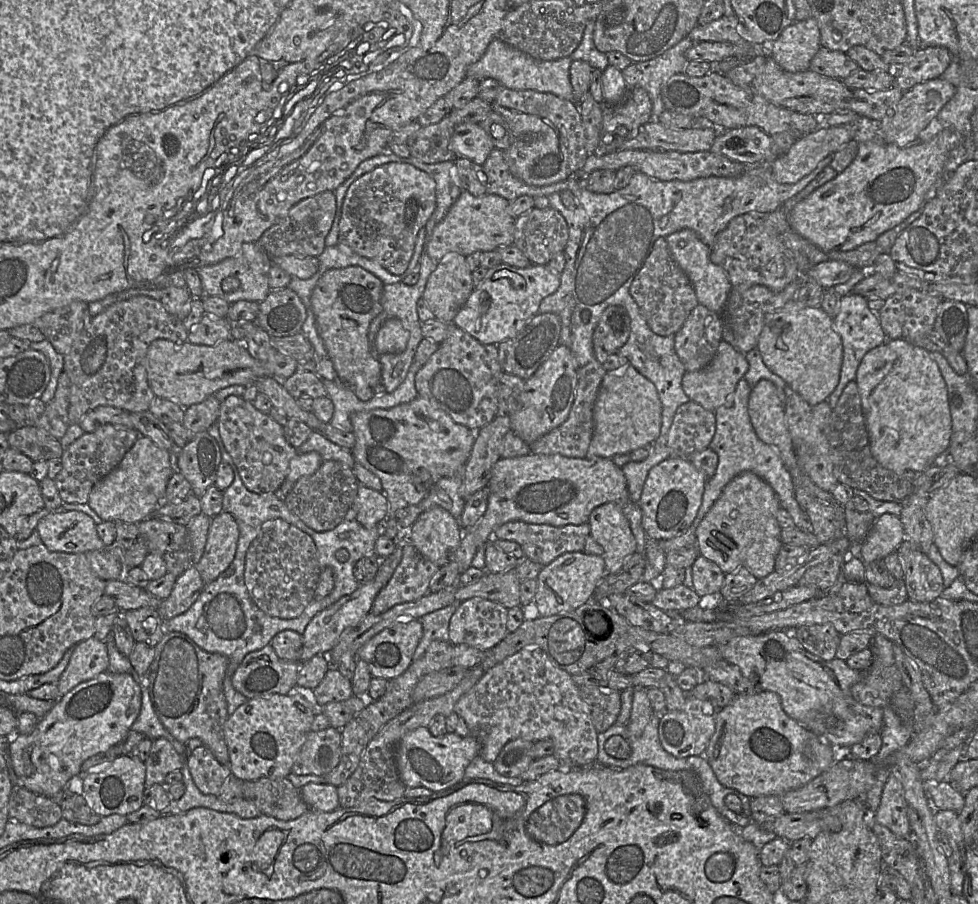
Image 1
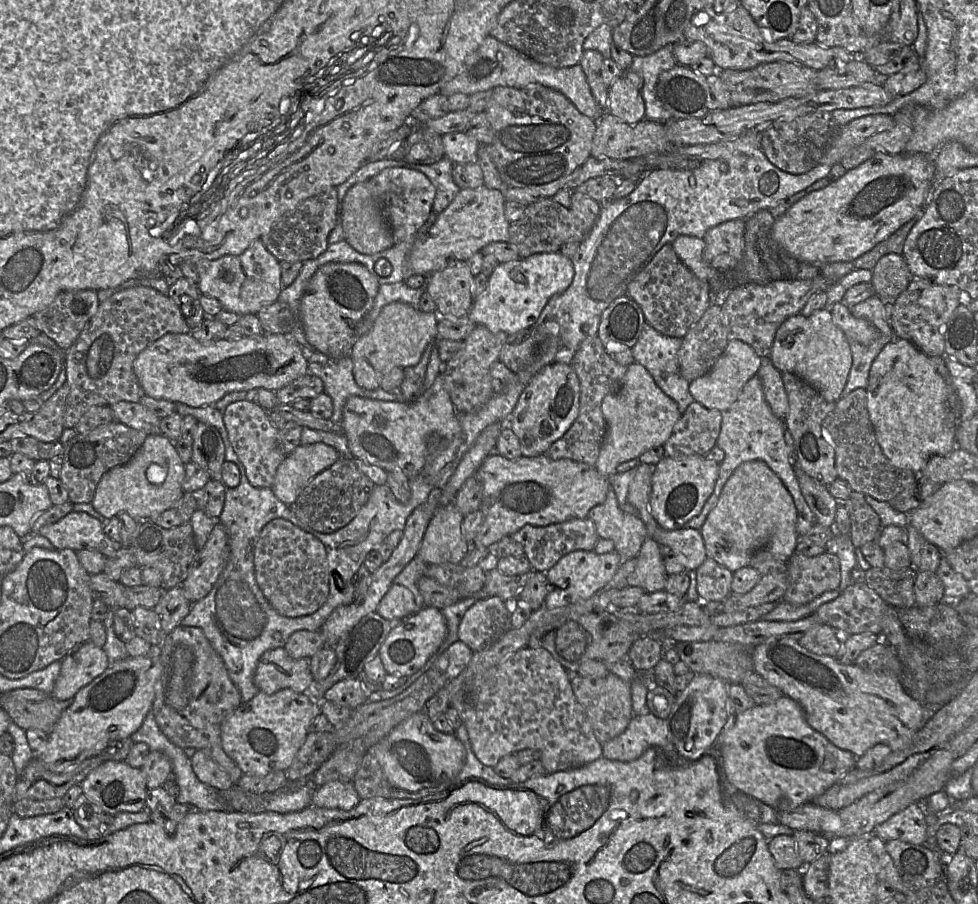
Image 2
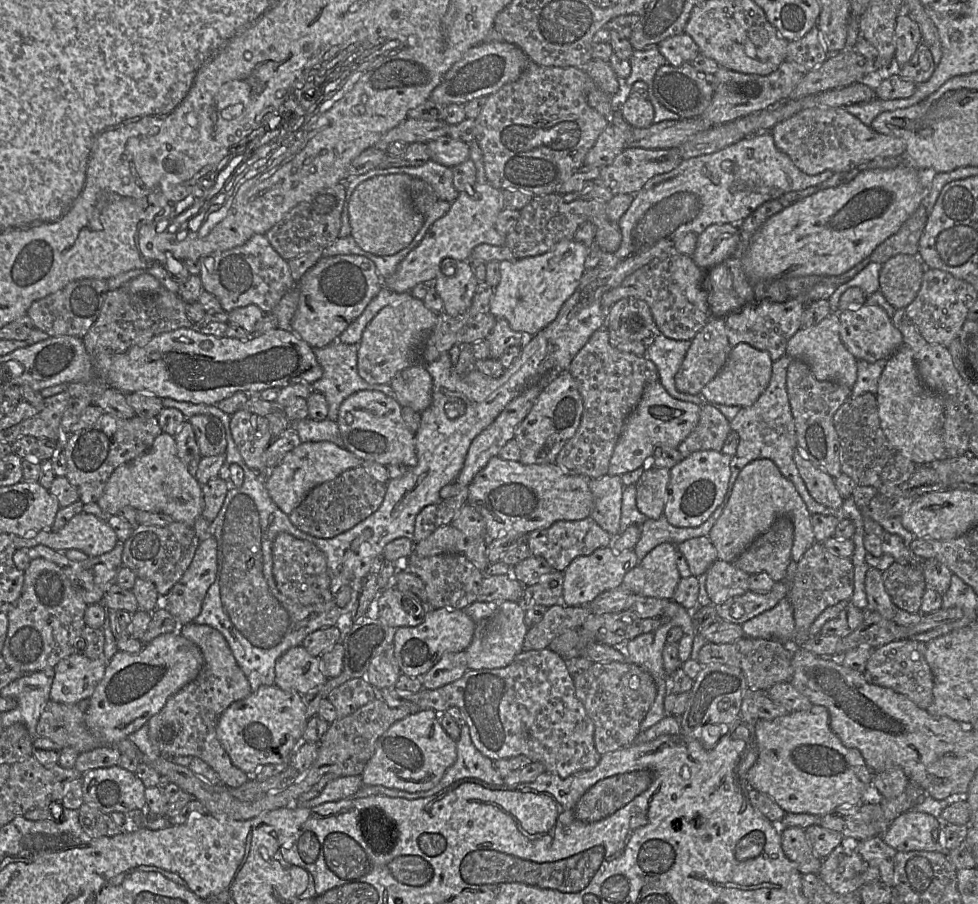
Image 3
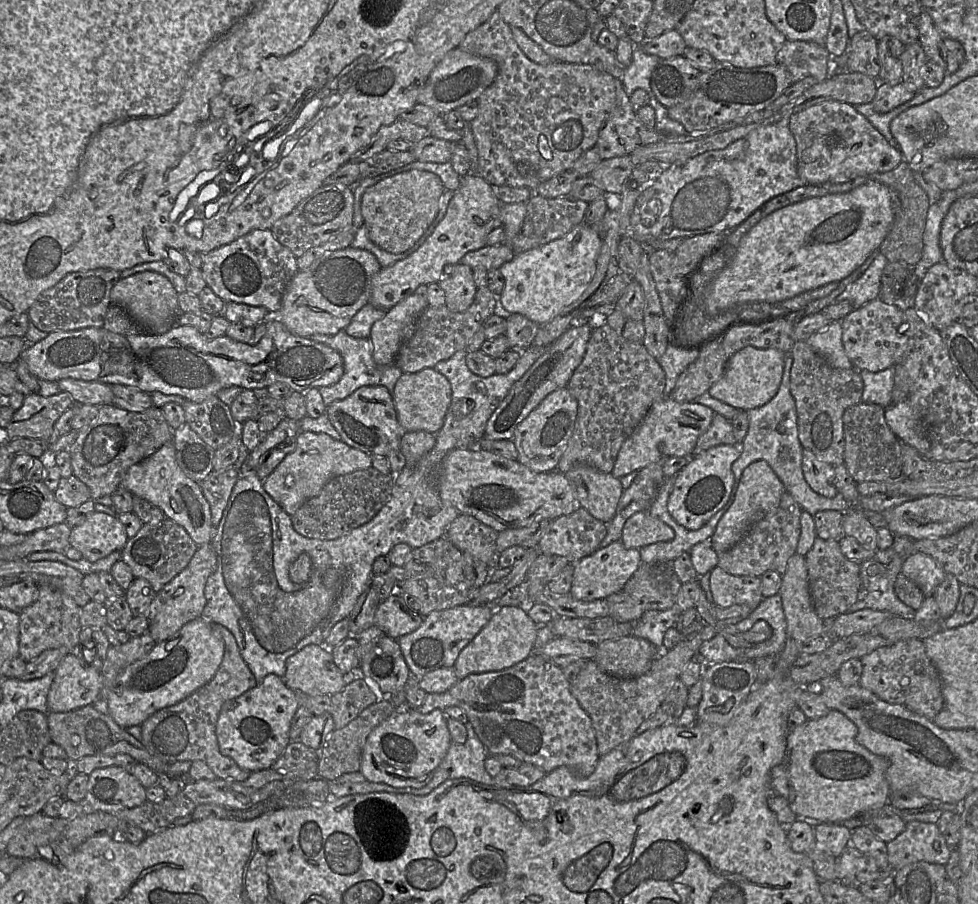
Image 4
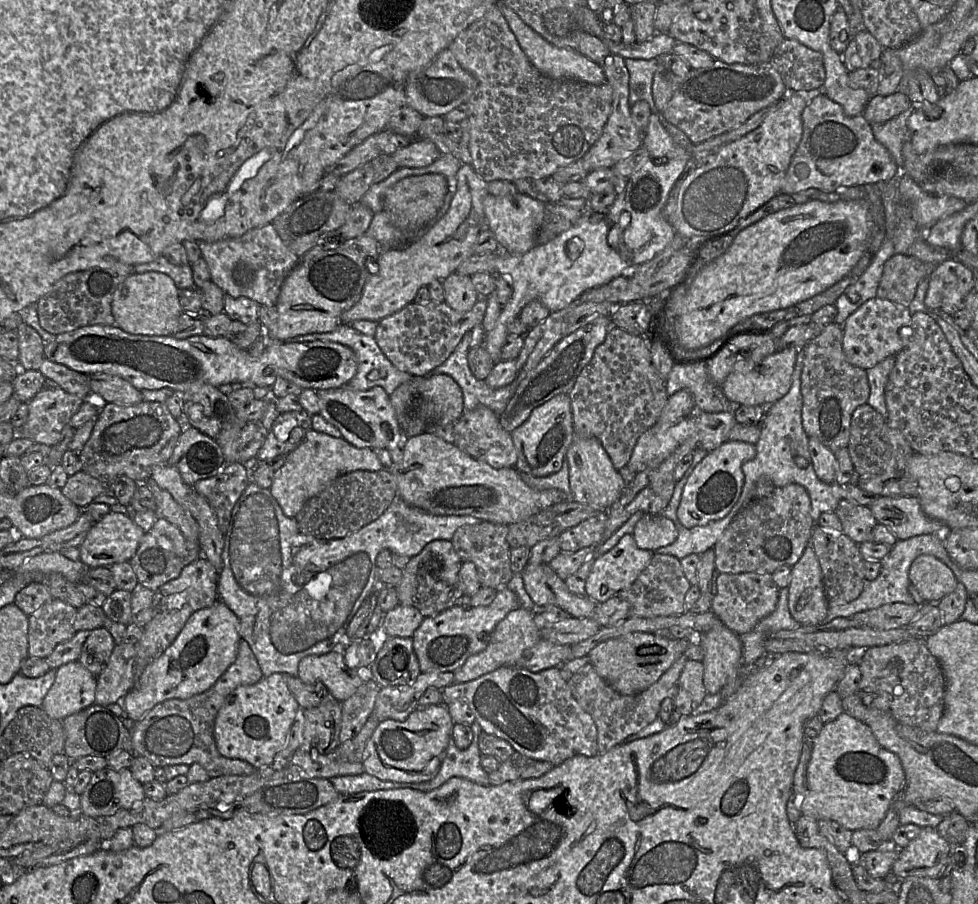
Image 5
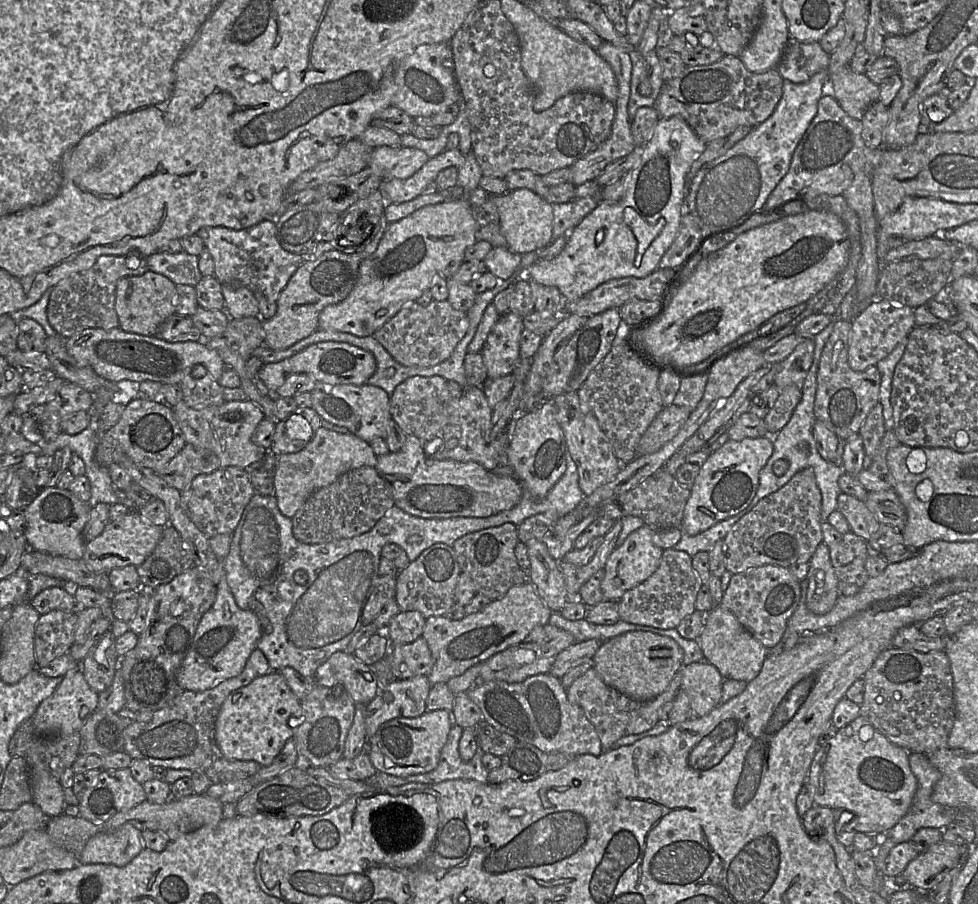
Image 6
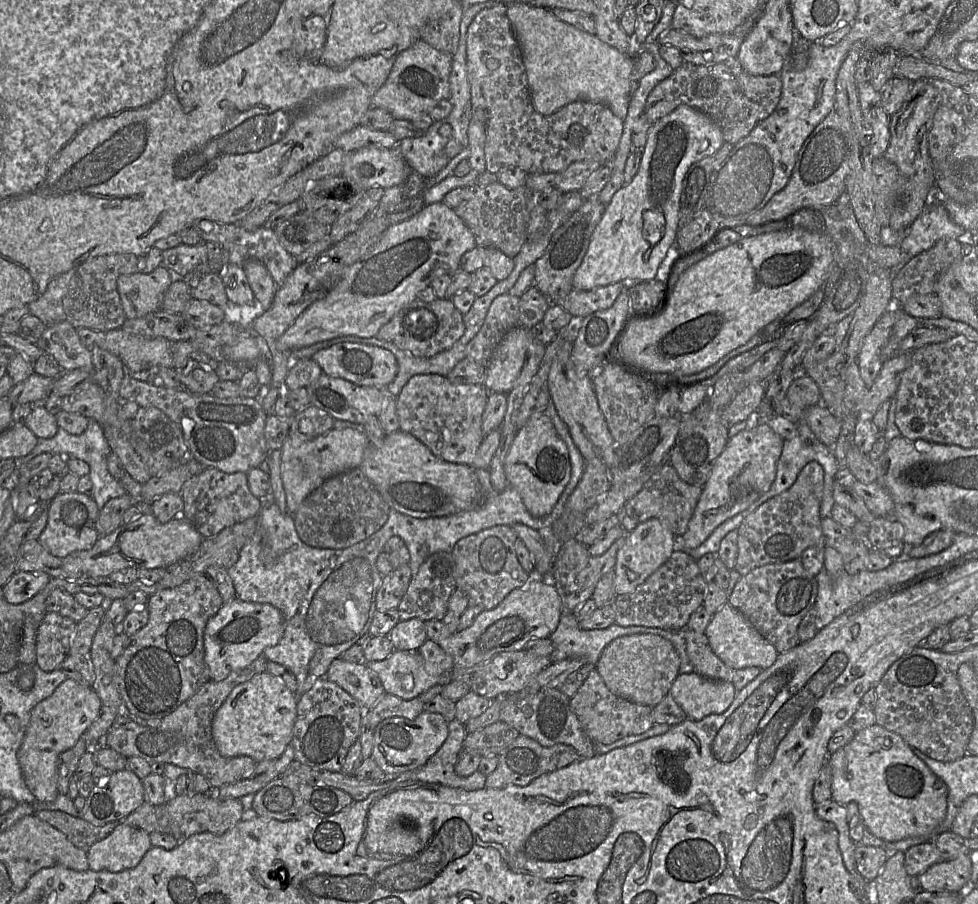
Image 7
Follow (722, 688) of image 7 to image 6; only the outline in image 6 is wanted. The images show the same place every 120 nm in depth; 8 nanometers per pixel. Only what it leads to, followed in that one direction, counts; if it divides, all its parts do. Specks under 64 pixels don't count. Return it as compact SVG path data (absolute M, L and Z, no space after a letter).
M703 660L683 666L681 668L681 673L682 683L680 689L687 694L690 700L693 717L705 716L717 706L721 705L724 678L721 676L717 668Z

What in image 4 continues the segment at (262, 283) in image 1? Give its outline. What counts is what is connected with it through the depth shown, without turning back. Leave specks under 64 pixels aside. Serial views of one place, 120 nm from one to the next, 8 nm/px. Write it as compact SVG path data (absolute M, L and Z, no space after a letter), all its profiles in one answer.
M271 229L253 230L229 244L200 254L202 258L201 270L206 286L211 288L226 303L234 302L260 306L266 309L269 317L278 315L285 289L298 270L297 258L290 249L278 242Z

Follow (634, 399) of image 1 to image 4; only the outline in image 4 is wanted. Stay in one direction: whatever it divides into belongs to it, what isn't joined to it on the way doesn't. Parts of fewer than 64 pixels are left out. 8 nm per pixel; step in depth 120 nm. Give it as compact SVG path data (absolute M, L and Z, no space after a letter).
M664 396L654 402L647 414L622 444L612 470L612 475L621 478L639 471L660 459L668 457L691 457L698 438L709 428L715 412L696 402L676 402Z

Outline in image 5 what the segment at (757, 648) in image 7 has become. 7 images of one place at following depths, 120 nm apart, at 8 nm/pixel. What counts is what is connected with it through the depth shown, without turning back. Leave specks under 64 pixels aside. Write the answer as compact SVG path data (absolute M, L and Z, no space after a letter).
M718 625L701 634L700 647L704 653L704 687L713 695L737 675L742 666L742 643L735 632Z

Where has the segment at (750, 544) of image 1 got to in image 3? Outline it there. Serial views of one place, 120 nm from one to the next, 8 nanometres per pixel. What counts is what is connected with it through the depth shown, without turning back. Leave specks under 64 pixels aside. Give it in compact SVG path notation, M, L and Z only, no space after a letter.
M755 459L739 472L727 504L712 526L708 538L719 560L732 563L780 517L788 517L794 526L791 559L798 562L816 542L811 514L791 481L787 480L770 459Z

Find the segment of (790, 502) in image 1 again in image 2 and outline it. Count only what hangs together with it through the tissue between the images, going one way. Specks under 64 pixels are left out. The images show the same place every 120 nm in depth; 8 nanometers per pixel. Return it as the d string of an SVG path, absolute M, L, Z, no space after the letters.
M755 375L744 385L737 401L727 410L722 412L722 423L716 446L725 453L723 461L719 464L719 476L714 490L705 502L701 512L688 521L681 529L700 530L709 512L716 506L721 491L735 469L744 462L762 460L781 479L791 494L798 515L815 518L809 505L801 492L798 478L795 472L795 464L791 459L791 448L786 445L784 432L786 430L783 419L775 416L765 400L760 378Z

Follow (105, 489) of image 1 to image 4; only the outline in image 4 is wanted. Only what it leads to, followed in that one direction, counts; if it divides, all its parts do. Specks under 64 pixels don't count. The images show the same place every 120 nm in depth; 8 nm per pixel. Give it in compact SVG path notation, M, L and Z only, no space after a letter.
M173 441L166 442L155 453L131 466L120 487L159 507L166 518L182 526L198 546L211 543L217 527L211 523L209 502L199 483L187 477L178 466Z

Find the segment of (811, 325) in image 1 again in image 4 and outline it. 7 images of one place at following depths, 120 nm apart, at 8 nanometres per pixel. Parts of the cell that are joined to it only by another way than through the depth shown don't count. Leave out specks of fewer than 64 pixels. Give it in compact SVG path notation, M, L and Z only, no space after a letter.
M831 321L825 329L811 335L806 342L831 366L840 369L854 369L844 351L840 321Z

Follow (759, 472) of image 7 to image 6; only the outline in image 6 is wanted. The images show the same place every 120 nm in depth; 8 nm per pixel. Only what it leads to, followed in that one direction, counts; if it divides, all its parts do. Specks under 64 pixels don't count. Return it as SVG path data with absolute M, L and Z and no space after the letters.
M767 435L740 441L728 440L711 452L690 488L691 494L682 519L684 531L690 536L700 534L747 507L756 494L759 473L772 455L773 449L773 436Z

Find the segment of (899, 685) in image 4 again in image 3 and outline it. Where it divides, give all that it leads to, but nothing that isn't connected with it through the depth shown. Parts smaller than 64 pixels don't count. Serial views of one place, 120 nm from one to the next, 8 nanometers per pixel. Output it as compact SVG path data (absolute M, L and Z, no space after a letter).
M900 639L885 644L873 651L865 671L869 684L892 689L913 701L919 708L927 710L933 701L933 674L926 662L925 643L913 639Z

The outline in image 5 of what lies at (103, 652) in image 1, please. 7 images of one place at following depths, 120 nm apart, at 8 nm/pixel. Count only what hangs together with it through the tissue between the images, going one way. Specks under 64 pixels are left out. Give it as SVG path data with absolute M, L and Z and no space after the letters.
M78 660L56 670L56 678L45 696L42 709L51 718L63 720L95 702L97 677Z

